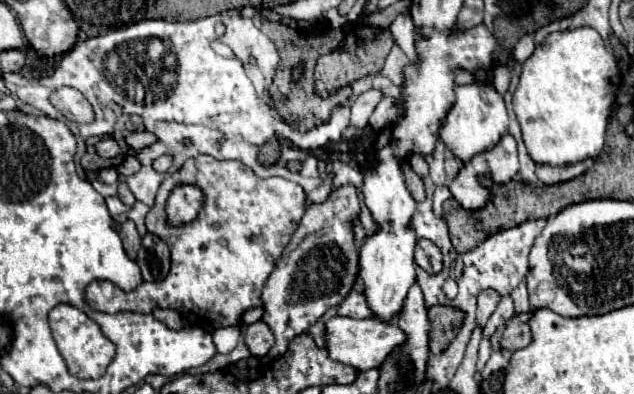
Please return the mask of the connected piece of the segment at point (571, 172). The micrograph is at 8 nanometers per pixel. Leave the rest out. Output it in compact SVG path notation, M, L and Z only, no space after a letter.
M584 159L576 165L570 167L550 167L550 165L536 165L536 177L544 183L544 185L556 185L562 181L570 181L578 175L582 175L588 167L592 167L592 159Z

